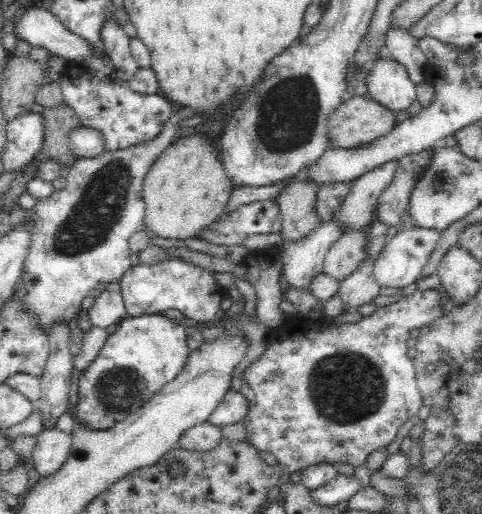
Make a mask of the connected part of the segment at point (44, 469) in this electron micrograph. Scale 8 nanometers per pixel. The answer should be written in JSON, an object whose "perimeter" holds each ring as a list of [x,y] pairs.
{"perimeter":[[[42,428],[29,461],[41,477],[51,476],[64,465],[71,451],[72,436],[56,428]]]}

